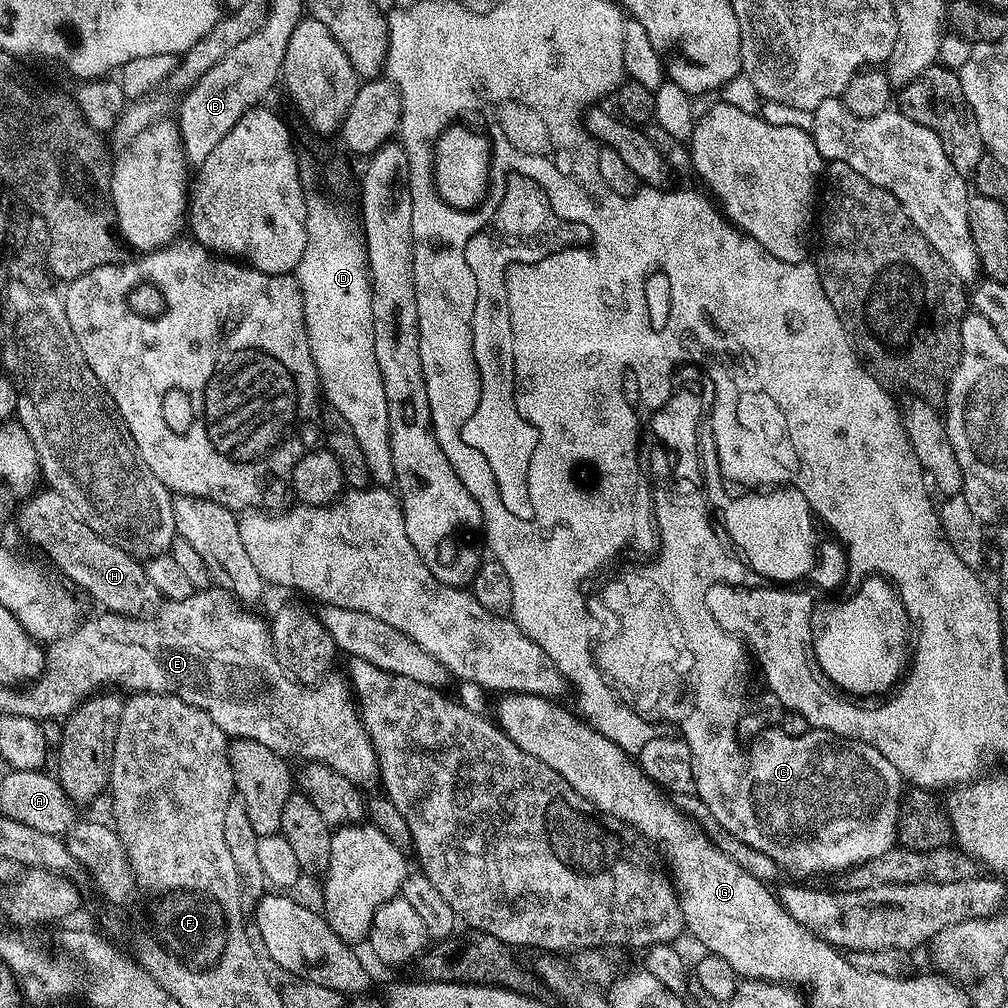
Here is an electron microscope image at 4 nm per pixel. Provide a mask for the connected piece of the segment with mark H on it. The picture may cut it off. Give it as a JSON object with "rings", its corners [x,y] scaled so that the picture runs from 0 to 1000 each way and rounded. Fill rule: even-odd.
{"rings":[[[42,484],[19,501],[16,519],[21,528],[38,542],[51,558],[75,580],[83,583],[106,606],[123,611],[141,611],[161,595],[159,587],[145,573],[143,560],[111,536],[103,535],[73,506],[58,487]],[[42,486],[42,487],[41,487]]]}

